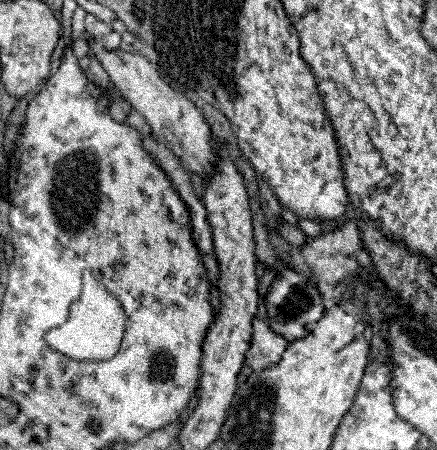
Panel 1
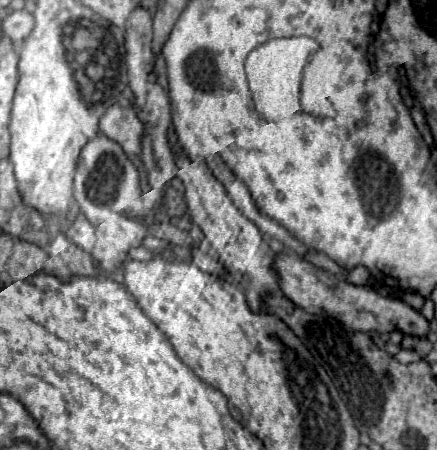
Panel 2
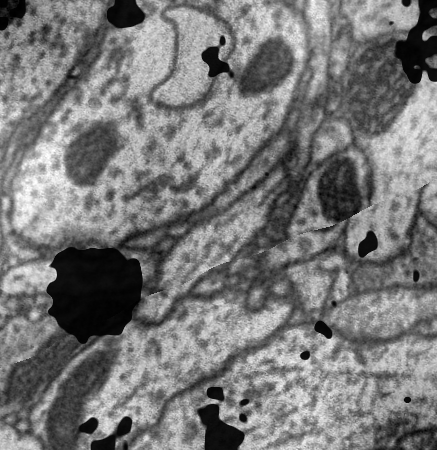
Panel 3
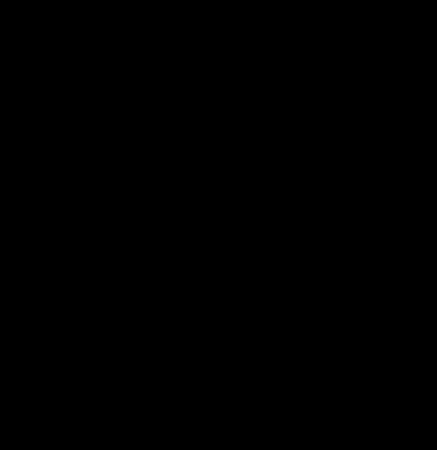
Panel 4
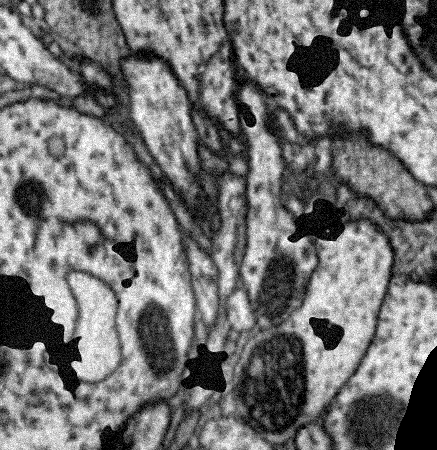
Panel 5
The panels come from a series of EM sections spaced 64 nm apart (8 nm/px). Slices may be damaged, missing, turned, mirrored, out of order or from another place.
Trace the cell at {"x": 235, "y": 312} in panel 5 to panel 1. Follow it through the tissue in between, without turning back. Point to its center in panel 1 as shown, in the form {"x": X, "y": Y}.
{"x": 265, "y": 349}

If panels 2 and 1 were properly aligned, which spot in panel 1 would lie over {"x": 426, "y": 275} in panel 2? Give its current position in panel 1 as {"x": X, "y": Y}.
{"x": 63, "y": 83}

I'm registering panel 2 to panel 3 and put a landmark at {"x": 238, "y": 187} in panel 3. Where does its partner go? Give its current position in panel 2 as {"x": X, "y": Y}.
{"x": 229, "y": 183}

